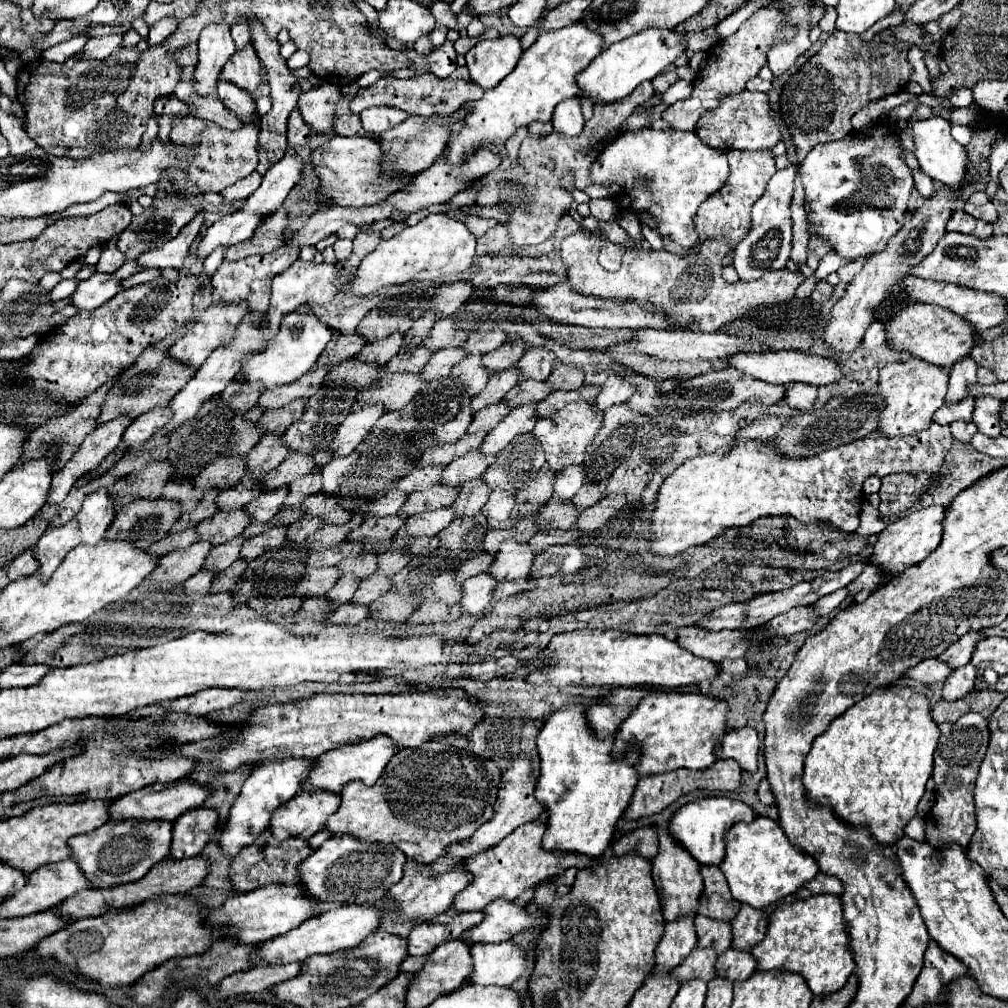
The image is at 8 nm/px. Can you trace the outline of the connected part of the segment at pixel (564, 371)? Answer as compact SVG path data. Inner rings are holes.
M555 363L555 369L547 381L553 383L555 389L579 389L585 383L585 373L581 373L575 365Z

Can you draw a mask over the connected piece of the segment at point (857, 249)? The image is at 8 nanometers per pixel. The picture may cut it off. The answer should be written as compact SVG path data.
M873 123L863 131L853 131L841 141L815 145L803 159L799 171L805 187L805 211L811 235L821 235L845 259L873 255L885 249L893 233L903 225L903 195L913 191L913 173L903 161L903 145L887 123Z

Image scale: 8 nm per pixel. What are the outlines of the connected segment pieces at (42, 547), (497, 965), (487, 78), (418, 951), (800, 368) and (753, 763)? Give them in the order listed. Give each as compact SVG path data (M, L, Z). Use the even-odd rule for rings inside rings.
M97 489L97 491L93 491L93 493L89 493L89 495L85 497L81 511L79 511L69 523L61 525L61 527L49 527L49 529L43 533L43 537L39 539L39 543L35 545L35 549L37 549L37 551L35 551L35 557L37 557L37 561L41 563L41 567L39 567L41 579L45 581L45 577L49 577L49 575L61 565L61 561L65 559L65 555L67 555L71 549L75 549L79 543L89 543L89 545L97 543L97 541L105 535L105 531L109 529L109 525L113 523L115 513L117 513L117 511L115 511L115 501L113 501L113 497L111 497L105 489Z
M513 941L505 943L475 943L473 955L473 977L477 985L511 985L527 969L527 953Z
M503 35L497 39L481 39L465 55L465 59L473 81L477 81L483 89L491 89L513 71L521 55L521 39L513 35Z
M465 911L451 915L447 923L439 921L419 923L409 933L409 955L429 955L439 945L459 939L461 933L479 925L483 919L485 919L483 911Z
M765 351L765 353L737 353L729 359L731 367L735 367L741 373L747 373L751 377L757 377L767 383L809 383L809 385L831 385L837 383L841 377L845 377L843 367L837 359L811 355L805 351Z
M753 727L731 729L715 747L717 759L735 759L741 765L741 769L749 773L757 771L757 751L759 737Z

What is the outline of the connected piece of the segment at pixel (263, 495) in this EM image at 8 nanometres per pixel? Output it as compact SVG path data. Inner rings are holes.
M269 489L269 491L261 491L259 497L249 503L249 513L253 515L253 521L269 521L283 505L287 497L287 489Z

